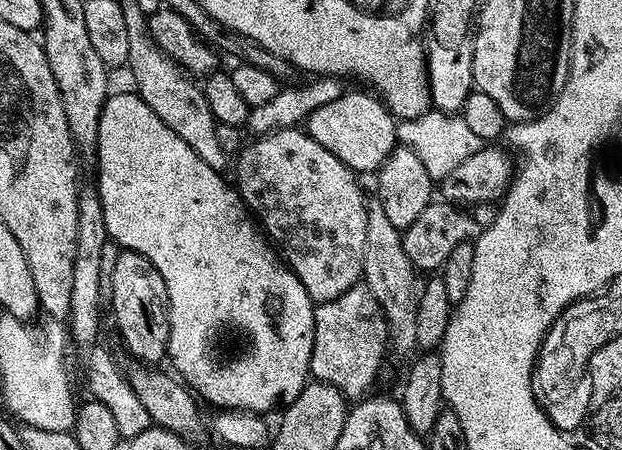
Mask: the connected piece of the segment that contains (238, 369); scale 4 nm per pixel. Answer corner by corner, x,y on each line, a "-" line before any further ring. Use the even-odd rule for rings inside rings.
138,93
115,94
108,97
101,112
99,121
99,145
97,147
97,159
99,158
99,182
97,189
101,206
105,212
105,228
110,241
116,246
132,250
138,254
144,254
161,272
161,280
165,280
167,289
167,303
169,304
169,344
167,345
167,358
171,362
170,369
200,399
212,402
219,410
251,410
254,414
270,415
270,410
278,411
285,408
307,387
311,372
311,353
313,352
313,332
315,331
315,308
316,303
312,302
309,292
305,292
305,284
297,280
290,266
283,261
282,257
273,249
272,243
261,233
256,219
252,217
243,199
240,198
238,189
230,181
223,179
220,171
209,168
149,104
140,98

